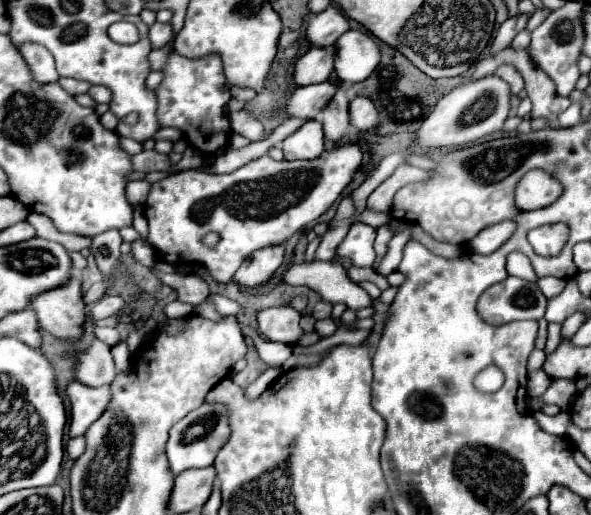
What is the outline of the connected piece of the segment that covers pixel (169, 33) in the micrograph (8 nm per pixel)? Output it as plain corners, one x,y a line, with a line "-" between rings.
154,22
150,26
150,42
152,42
152,48
164,48
164,46
170,46
174,42
174,30
172,30
172,24
166,22
166,24
160,24
160,22

